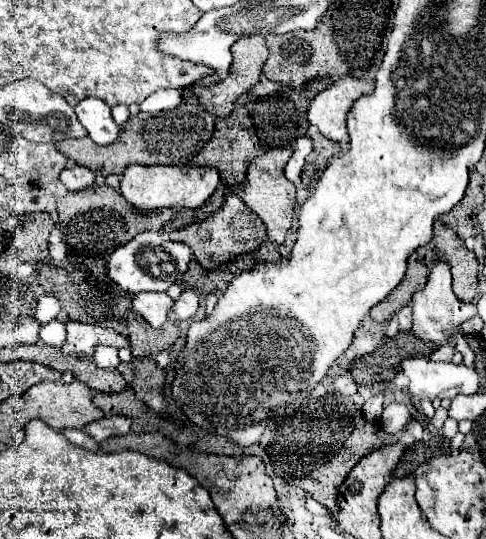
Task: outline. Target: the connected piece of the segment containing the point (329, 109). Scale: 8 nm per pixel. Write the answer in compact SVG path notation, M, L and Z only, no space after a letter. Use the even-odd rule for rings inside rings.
M344 76L320 94L316 94L308 108L308 122L314 124L326 138L334 142L348 142L346 114L360 96L370 94L372 90L372 82Z

